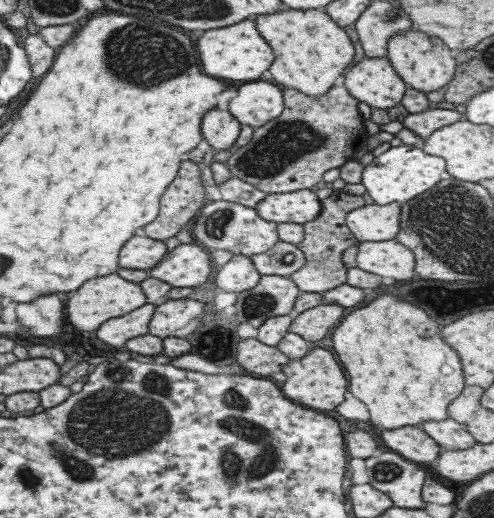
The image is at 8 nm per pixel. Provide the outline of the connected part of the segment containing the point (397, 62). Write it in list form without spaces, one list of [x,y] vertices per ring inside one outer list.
[[[409,29],[392,35],[386,47],[385,58],[406,87],[428,93],[444,87],[454,75],[456,65],[453,51],[449,50],[438,37]]]

